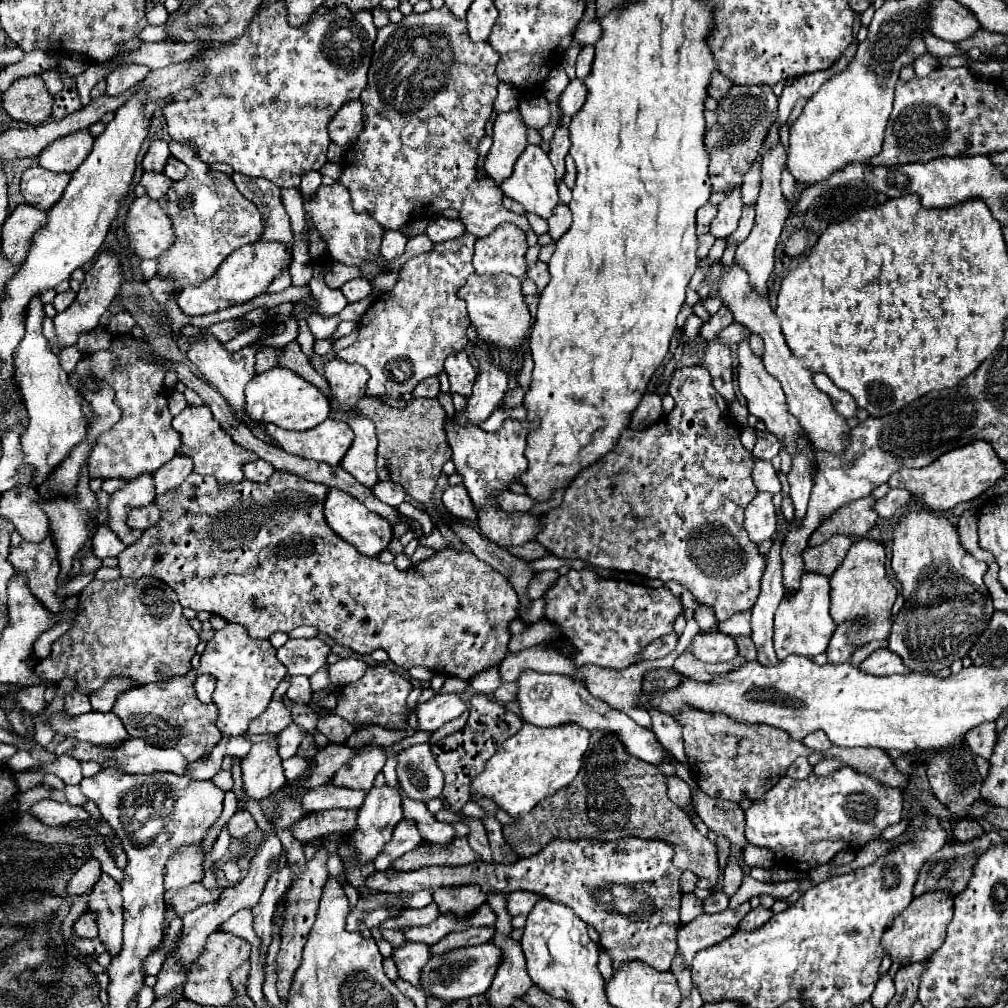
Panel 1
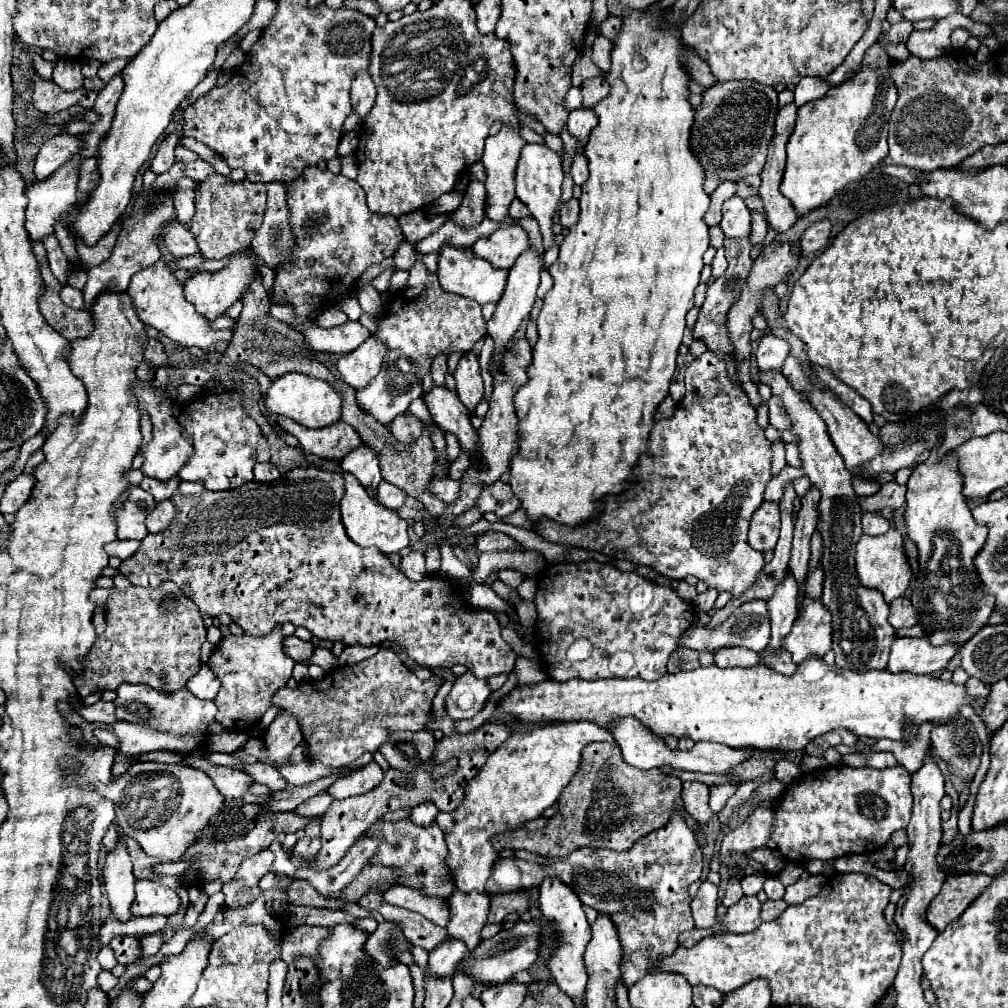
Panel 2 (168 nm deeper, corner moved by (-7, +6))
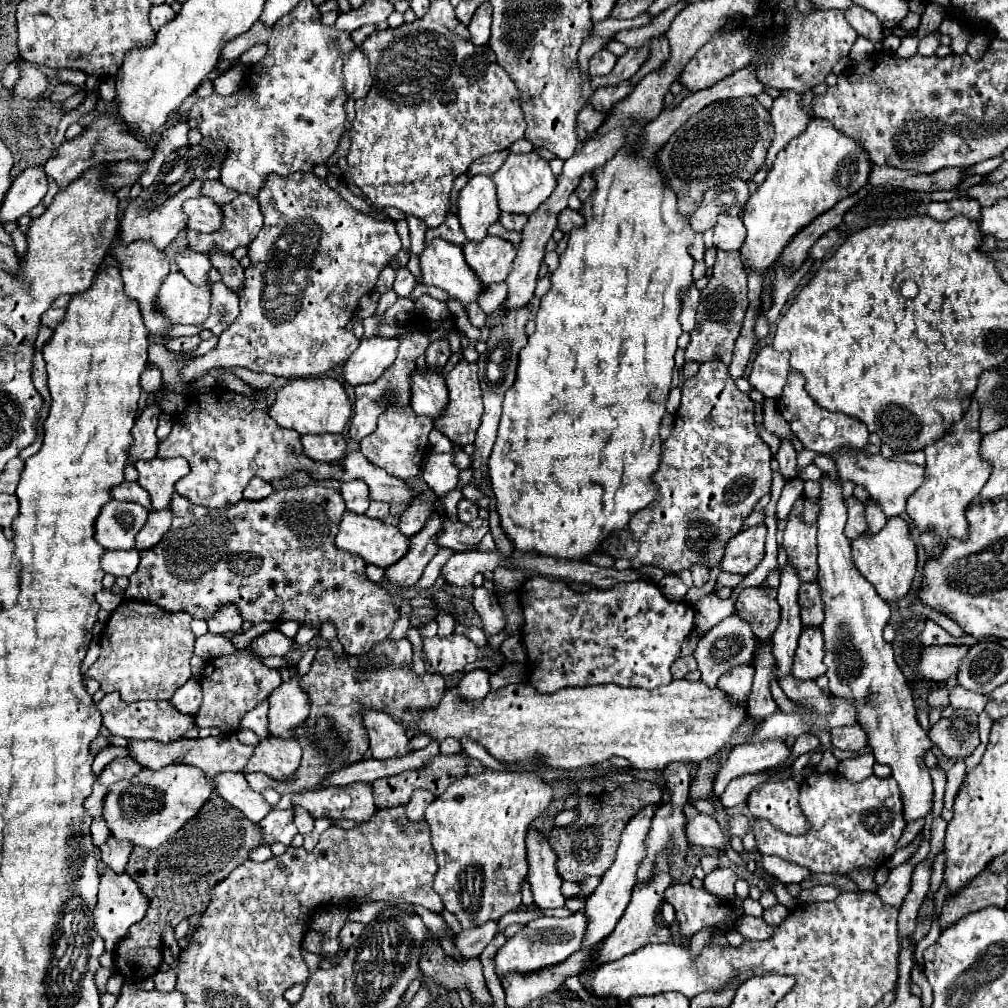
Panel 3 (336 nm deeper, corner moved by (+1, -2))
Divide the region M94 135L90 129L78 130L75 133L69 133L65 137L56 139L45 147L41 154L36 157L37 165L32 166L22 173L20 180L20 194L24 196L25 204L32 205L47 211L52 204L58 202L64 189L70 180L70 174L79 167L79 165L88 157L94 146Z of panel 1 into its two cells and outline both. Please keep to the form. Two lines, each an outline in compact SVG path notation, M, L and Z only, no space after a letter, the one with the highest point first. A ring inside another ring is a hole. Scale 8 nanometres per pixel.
M88 128L69 133L45 147L36 157L36 163L47 171L71 174L88 157L94 140Z
M37 164L22 173L20 194L24 196L25 204L47 211L58 202L69 180L70 174L47 171Z

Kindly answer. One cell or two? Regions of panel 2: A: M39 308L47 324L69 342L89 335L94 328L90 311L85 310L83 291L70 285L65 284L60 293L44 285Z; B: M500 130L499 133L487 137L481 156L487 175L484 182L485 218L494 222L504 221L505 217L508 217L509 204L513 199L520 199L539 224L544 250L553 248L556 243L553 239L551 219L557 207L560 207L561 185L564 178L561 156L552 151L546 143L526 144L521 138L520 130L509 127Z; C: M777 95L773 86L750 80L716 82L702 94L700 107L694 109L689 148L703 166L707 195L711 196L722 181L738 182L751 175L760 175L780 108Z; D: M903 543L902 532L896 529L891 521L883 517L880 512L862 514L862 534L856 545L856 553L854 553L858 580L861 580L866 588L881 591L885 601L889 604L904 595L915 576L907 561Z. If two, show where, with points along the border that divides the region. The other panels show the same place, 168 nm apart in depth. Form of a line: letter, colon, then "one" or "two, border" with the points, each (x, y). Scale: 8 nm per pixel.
A: two, border (59, 293), (59, 298), (66, 305), (84, 310)
B: two, border (525, 143), (520, 149), (515, 166), (513, 181), (516, 197)
C: one
D: two, border (892, 527), (883, 534), (862, 534)

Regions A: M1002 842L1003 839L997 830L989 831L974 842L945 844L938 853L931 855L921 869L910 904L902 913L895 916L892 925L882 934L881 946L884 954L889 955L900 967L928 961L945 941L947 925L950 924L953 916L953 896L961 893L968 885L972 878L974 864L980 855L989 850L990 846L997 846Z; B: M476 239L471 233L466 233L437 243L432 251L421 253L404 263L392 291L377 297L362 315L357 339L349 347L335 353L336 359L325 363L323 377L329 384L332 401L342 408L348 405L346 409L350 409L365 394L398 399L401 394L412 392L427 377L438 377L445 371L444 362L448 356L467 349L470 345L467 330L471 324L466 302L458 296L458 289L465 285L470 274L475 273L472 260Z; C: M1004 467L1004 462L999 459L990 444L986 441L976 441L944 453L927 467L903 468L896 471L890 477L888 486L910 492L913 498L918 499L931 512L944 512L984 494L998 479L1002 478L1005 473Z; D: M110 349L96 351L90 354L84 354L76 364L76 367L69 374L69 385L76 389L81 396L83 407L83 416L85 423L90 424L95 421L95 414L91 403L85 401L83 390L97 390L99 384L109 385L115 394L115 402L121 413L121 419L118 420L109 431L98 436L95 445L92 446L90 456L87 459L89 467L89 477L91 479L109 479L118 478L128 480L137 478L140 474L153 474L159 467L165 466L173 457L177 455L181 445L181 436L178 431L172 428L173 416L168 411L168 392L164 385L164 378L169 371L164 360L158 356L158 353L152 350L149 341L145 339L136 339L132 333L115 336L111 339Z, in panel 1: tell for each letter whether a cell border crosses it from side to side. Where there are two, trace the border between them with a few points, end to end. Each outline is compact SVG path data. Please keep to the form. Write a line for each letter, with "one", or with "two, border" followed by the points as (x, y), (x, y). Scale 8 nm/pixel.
A: two, border (952, 896), (946, 890), (938, 889), (923, 892), (913, 898)
B: two, border (336, 358), (361, 364), (367, 370), (369, 377), (366, 382), (365, 393)
C: one
D: one

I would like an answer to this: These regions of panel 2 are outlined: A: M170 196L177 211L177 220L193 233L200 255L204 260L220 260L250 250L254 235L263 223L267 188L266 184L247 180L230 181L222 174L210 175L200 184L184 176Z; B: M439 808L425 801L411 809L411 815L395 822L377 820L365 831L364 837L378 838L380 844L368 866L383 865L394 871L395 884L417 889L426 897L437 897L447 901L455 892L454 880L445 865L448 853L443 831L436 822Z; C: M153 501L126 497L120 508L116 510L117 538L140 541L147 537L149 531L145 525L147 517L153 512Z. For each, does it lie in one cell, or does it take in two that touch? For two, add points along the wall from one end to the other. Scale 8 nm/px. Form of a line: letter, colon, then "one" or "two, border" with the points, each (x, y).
A: two, border (198, 184), (194, 198), (195, 214), (187, 224)
B: two, border (410, 816), (415, 823), (423, 825), (428, 824), (433, 819), (435, 820)
C: one

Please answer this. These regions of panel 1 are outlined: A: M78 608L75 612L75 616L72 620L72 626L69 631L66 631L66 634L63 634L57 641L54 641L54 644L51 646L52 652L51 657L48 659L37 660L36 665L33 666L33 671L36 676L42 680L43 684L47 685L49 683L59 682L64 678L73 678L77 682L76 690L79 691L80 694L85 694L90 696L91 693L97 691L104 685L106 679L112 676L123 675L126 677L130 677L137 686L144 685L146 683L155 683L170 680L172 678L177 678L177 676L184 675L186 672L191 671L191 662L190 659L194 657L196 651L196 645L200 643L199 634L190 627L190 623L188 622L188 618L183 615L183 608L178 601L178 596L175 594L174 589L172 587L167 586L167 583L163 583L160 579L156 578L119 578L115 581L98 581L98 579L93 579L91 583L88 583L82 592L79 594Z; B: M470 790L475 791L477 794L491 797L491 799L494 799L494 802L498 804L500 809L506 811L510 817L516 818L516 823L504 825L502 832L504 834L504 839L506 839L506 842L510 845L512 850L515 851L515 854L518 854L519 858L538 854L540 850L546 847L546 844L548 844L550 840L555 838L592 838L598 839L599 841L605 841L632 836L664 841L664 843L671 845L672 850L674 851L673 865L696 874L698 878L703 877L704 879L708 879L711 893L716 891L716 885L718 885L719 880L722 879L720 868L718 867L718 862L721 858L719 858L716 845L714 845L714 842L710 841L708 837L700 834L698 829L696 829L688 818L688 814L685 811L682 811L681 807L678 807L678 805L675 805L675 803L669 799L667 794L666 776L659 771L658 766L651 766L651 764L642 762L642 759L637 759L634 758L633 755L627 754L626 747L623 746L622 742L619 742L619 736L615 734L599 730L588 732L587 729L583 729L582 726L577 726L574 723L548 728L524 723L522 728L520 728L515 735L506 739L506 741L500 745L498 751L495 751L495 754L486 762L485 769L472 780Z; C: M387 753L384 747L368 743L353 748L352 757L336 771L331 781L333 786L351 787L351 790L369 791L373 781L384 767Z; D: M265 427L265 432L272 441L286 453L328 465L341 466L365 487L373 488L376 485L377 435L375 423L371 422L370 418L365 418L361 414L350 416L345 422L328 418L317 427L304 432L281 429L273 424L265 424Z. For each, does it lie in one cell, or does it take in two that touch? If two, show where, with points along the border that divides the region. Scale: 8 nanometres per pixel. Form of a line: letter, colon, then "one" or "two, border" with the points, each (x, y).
A: one
B: two, border (590, 732), (581, 765), (574, 778), (548, 794), (526, 814), (516, 818)
C: one
D: two, border (345, 421), (353, 433), (353, 438), (351, 445), (341, 458), (340, 465)

